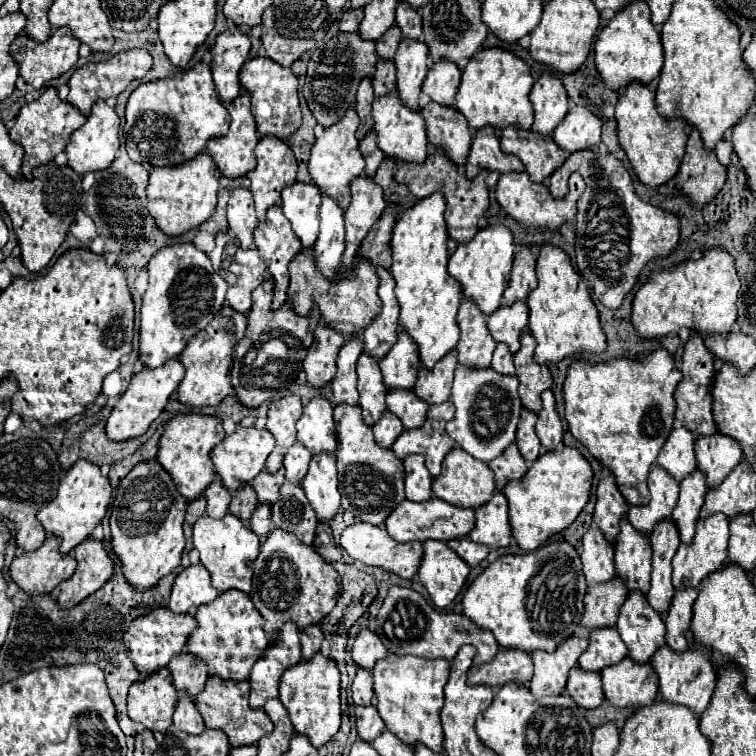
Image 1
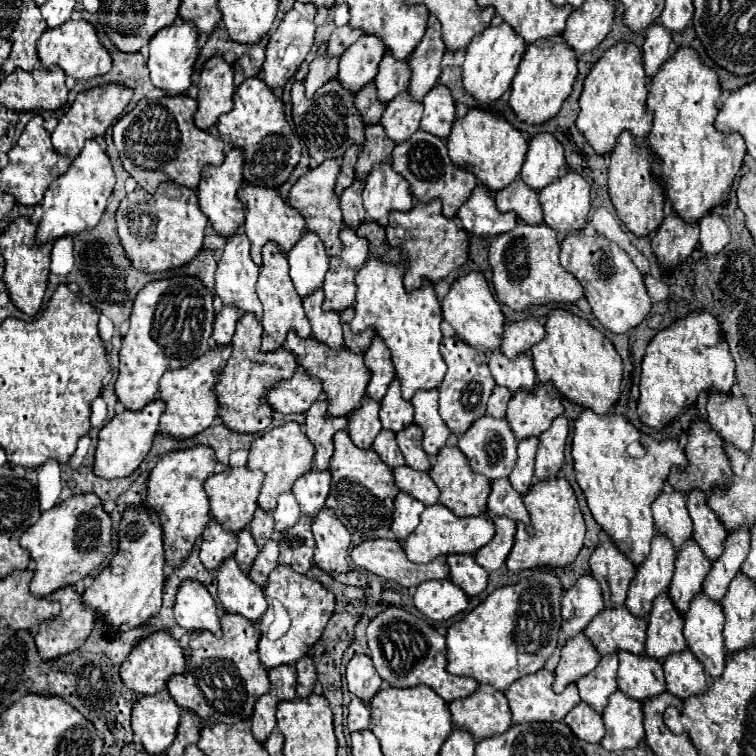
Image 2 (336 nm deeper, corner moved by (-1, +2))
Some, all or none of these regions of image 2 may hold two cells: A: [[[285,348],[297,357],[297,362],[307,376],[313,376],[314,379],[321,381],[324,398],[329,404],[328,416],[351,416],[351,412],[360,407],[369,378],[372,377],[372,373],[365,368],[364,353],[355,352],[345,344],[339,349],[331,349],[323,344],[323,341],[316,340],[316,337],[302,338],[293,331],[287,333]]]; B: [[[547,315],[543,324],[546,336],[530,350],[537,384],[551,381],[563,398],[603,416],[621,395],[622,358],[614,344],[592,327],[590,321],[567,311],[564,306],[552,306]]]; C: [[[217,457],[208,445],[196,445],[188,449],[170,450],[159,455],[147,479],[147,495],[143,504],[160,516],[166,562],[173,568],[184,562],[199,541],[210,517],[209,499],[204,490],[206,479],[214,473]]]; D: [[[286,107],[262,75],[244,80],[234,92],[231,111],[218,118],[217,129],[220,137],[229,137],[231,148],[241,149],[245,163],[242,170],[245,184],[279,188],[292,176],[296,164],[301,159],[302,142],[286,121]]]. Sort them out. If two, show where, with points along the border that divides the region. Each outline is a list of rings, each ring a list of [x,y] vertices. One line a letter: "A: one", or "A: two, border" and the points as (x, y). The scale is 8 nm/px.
A: one
B: one
C: one
D: one

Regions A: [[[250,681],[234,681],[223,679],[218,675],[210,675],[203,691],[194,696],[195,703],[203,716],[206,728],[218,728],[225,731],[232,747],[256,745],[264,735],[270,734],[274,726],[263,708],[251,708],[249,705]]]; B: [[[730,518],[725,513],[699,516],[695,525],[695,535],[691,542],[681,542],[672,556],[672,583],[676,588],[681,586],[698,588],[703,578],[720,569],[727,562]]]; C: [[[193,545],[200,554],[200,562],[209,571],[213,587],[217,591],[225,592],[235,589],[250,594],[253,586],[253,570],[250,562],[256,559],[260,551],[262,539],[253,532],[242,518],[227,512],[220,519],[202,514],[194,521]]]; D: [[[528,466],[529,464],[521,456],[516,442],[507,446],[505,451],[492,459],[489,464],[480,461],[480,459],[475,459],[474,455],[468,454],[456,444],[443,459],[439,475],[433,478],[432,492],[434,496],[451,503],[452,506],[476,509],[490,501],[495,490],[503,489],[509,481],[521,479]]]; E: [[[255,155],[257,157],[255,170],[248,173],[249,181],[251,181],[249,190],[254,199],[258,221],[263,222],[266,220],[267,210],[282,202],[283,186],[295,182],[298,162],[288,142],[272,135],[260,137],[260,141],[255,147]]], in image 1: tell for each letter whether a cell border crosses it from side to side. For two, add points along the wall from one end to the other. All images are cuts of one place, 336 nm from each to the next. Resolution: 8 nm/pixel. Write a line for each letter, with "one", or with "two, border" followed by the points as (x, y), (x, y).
A: one
B: one
C: one
D: two, border (488, 464), (488, 468), (493, 473), (496, 489)
E: one

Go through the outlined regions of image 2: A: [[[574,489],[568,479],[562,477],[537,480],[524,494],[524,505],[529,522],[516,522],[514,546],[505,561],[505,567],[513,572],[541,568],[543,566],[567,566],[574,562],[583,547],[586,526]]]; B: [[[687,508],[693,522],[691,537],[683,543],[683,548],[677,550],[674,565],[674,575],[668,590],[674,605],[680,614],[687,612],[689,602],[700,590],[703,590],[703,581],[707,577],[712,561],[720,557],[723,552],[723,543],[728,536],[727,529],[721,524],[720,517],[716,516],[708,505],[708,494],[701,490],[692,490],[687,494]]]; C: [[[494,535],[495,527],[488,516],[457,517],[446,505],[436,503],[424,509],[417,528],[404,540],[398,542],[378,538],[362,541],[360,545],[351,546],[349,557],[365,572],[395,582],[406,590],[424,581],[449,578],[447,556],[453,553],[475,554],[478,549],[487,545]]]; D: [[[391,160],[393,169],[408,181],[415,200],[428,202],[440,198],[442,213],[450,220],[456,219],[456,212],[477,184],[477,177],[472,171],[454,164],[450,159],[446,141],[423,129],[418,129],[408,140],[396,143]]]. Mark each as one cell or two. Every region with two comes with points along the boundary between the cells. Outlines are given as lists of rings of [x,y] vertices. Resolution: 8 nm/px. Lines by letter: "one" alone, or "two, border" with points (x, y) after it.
A: one
B: two, border (691, 537), (701, 549), (711, 561)
C: two, border (400, 541), (405, 555), (416, 563), (431, 561), (439, 555), (446, 556)
D: one

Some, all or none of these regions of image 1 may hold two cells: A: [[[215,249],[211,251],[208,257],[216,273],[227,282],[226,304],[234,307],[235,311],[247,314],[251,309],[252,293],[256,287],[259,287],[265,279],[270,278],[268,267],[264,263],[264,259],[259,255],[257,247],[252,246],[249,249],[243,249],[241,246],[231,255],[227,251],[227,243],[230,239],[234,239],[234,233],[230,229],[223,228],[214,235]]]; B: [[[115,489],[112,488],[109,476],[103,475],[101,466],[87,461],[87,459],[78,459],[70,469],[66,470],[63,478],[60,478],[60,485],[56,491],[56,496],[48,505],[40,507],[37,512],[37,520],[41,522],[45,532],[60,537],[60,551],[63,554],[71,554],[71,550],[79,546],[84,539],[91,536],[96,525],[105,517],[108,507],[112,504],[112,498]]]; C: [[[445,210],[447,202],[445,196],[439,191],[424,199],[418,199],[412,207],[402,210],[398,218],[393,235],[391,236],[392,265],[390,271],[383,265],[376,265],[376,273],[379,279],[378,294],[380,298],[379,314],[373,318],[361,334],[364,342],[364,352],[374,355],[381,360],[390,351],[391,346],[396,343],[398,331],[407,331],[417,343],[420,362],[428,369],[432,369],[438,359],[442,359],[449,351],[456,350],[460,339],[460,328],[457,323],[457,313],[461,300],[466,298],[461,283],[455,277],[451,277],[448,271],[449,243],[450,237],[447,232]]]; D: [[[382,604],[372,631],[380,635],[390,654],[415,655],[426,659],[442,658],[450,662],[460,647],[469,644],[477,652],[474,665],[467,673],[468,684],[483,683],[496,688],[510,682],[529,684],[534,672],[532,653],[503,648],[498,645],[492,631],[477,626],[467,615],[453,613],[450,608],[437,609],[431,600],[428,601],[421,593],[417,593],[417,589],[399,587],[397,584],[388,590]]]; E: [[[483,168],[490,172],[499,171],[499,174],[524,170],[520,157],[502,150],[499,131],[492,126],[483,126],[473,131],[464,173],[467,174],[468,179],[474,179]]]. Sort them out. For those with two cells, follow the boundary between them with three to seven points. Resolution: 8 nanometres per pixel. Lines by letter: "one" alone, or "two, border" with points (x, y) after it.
A: one
B: one
C: two, border (390, 271), (393, 280), (393, 291), (399, 307), (398, 323), (401, 328)
D: two, border (500, 646), (487, 662), (473, 665)
E: one

